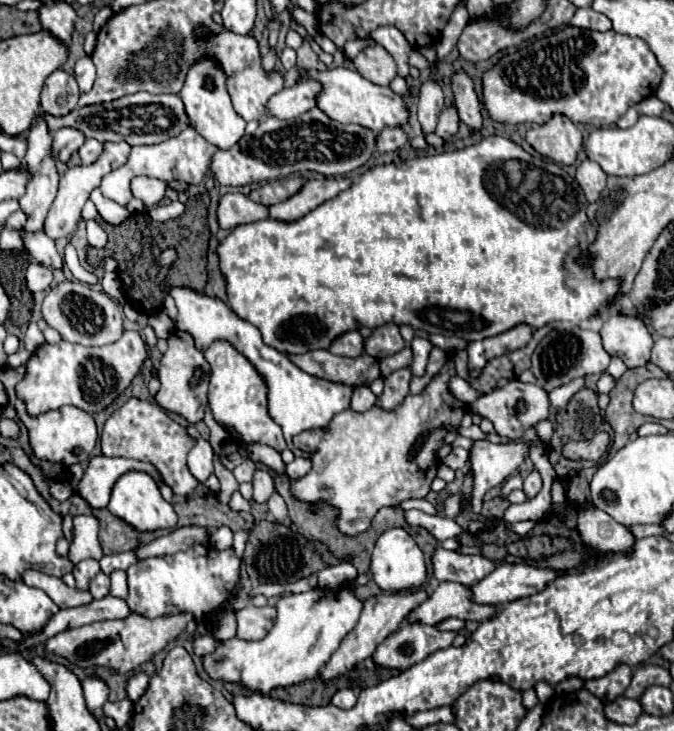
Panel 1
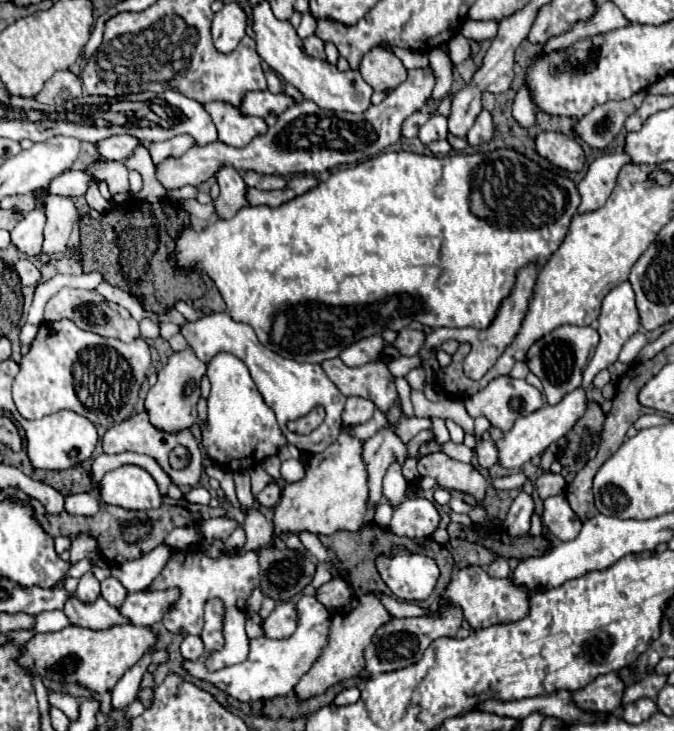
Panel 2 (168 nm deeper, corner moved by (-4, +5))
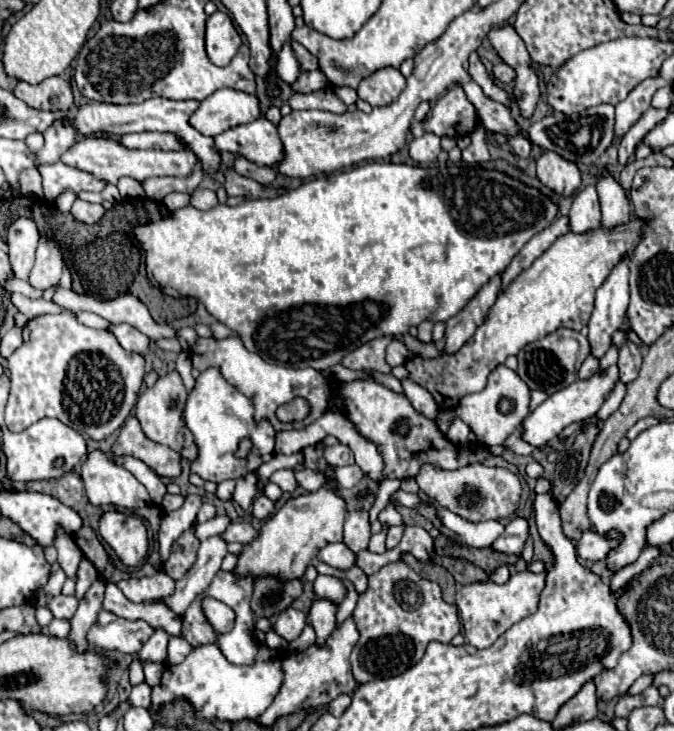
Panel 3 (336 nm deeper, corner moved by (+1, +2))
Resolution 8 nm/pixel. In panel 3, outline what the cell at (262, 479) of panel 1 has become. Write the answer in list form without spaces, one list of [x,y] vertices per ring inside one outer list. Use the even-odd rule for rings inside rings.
[[[258,494],[258,496],[254,498],[254,504],[252,504],[252,514],[254,514],[254,518],[266,520],[272,512],[274,512],[274,502],[272,502],[270,498],[266,498],[264,494]]]

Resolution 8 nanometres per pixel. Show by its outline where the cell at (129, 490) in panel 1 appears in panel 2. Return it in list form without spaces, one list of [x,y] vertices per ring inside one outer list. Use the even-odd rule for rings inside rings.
[[[121,465],[103,475],[99,481],[101,501],[135,511],[149,511],[161,505],[155,479],[137,465]]]

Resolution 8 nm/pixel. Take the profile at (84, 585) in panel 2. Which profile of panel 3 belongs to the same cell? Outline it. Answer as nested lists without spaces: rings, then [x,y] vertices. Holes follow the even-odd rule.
[[[102,580],[92,582],[92,586],[88,588],[88,594],[84,594],[84,598],[82,598],[80,604],[78,604],[76,614],[74,614],[72,620],[70,620],[72,630],[70,630],[70,636],[68,636],[68,638],[76,644],[78,650],[86,650],[86,648],[88,648],[86,632],[88,632],[88,628],[96,622],[96,614],[98,614],[98,610],[102,608],[104,586],[106,586],[106,584],[104,584]]]

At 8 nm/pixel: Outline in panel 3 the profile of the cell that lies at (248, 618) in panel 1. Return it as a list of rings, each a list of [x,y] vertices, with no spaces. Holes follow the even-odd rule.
[[[290,606],[290,608],[286,608],[284,612],[278,614],[272,630],[274,630],[278,636],[282,636],[284,640],[290,642],[290,640],[298,638],[298,634],[302,632],[304,626],[306,626],[306,616],[304,616],[304,612],[300,612],[300,610],[296,610],[296,608]]]

